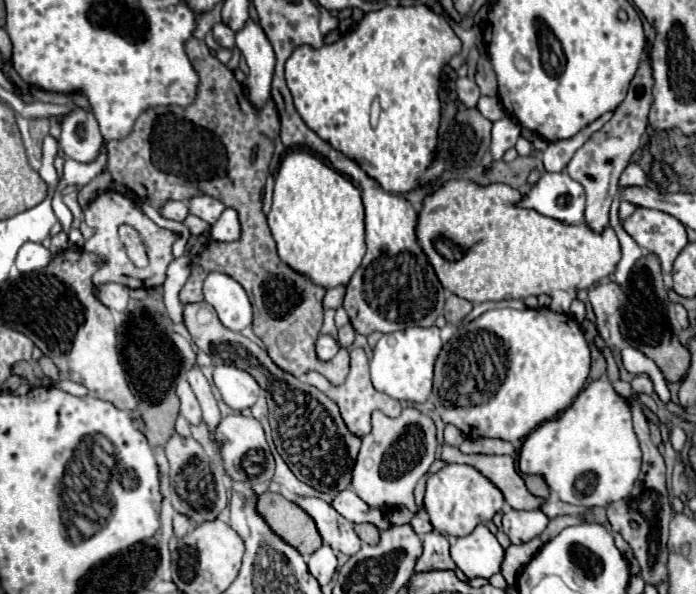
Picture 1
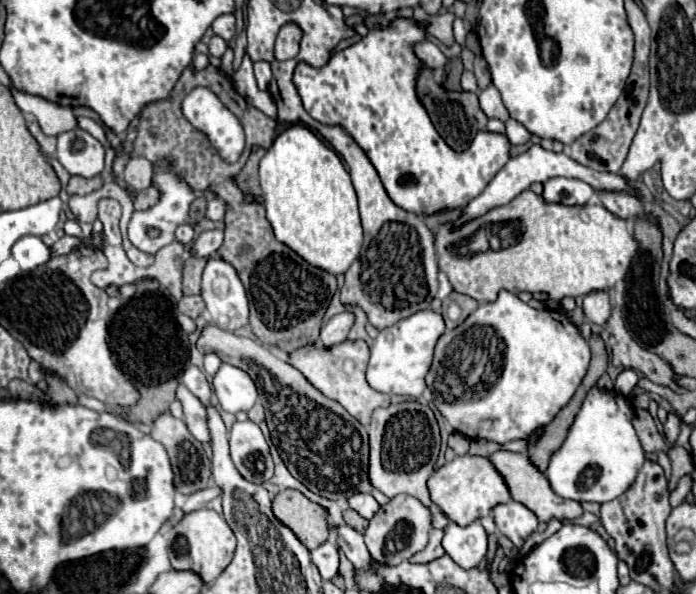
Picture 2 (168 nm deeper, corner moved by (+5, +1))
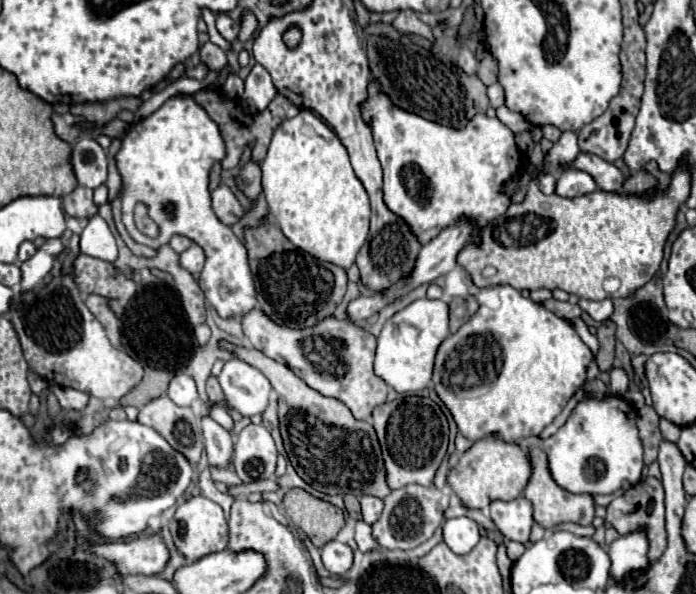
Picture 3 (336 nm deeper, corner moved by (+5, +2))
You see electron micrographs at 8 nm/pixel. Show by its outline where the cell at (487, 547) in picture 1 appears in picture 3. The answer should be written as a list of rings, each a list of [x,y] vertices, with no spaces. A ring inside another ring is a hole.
[[[451,518],[443,524],[443,540],[455,554],[469,554],[481,540],[479,524],[473,518]]]

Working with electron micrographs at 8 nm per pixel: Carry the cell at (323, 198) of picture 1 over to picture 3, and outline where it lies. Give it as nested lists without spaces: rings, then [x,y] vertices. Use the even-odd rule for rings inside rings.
[[[301,110],[295,118],[283,120],[271,140],[265,160],[261,162],[263,170],[263,192],[271,216],[275,216],[281,232],[307,254],[331,262],[341,268],[351,268],[357,252],[365,244],[369,232],[369,200],[363,184],[357,180],[347,150],[343,148],[337,134],[309,110]]]

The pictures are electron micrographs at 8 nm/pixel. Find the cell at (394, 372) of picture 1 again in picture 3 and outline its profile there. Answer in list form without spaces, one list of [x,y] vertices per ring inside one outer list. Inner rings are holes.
[[[415,300],[389,318],[377,338],[375,376],[397,392],[419,392],[427,388],[439,344],[449,334],[449,308],[443,300]]]

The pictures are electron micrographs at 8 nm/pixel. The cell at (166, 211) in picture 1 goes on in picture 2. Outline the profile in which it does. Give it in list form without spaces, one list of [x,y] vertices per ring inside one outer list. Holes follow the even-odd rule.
[[[181,225],[181,227],[177,227],[177,231],[175,231],[175,239],[177,239],[181,245],[185,245],[185,247],[191,245],[193,237],[195,237],[195,231],[193,231],[189,225]]]

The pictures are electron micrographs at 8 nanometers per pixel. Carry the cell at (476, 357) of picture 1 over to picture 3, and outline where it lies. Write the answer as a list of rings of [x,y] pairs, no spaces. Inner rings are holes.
[[[501,286],[499,298],[499,308],[481,306],[455,334],[447,336],[441,342],[435,358],[435,392],[441,398],[441,402],[449,408],[459,432],[473,442],[485,436],[499,436],[503,442],[513,442],[517,438],[541,434],[541,430],[561,414],[575,390],[583,384],[587,366],[593,360],[593,352],[579,338],[571,322],[555,316],[531,298],[521,296],[521,292],[513,286]],[[463,384],[489,386],[481,396],[465,398],[461,396],[461,392],[465,392]]]

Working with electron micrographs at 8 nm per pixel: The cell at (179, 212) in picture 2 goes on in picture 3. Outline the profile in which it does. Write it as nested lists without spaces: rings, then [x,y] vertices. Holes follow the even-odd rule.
[[[175,96],[175,98],[169,98],[149,118],[141,120],[137,124],[131,124],[127,134],[121,138],[121,150],[117,154],[117,168],[121,172],[121,180],[123,180],[123,188],[125,188],[125,194],[123,194],[123,224],[125,224],[127,232],[131,234],[131,238],[135,242],[151,246],[155,250],[169,244],[173,234],[183,234],[183,236],[191,238],[207,254],[205,268],[199,276],[199,286],[201,286],[207,302],[217,310],[217,314],[221,318],[235,318],[235,316],[241,318],[243,314],[247,314],[255,308],[255,286],[253,286],[251,272],[249,272],[247,250],[245,250],[243,242],[233,234],[233,230],[217,220],[217,216],[211,210],[211,196],[209,196],[209,190],[207,190],[209,170],[211,170],[213,162],[221,162],[225,158],[225,154],[227,154],[227,146],[225,146],[225,140],[221,136],[219,124],[193,98]],[[139,202],[147,206],[149,216],[159,226],[159,238],[155,238],[155,240],[147,238],[145,234],[141,234],[135,228],[133,208]]]

